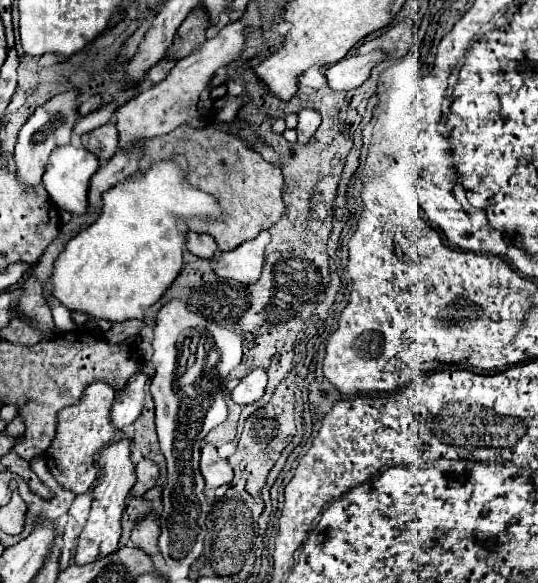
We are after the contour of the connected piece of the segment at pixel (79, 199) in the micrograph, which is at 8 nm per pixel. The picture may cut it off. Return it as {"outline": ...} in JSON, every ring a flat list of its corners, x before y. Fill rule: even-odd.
{"outline":[[64,145,64,147,58,147,52,157,50,157,50,163,46,167,46,173,42,177,42,183,46,187,46,191,50,193,52,201,68,211,68,213,74,213,74,215,82,215,86,213,86,207,88,207,88,187,90,187,90,177,98,171,100,163,98,159,88,153,84,147,74,147,74,145]]}

